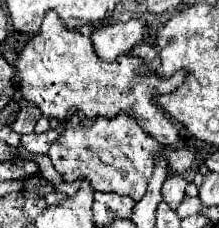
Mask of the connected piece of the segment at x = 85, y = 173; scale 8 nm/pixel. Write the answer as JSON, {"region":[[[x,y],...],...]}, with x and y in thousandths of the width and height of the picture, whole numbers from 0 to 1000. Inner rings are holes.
{"region":[[[543,496],[525,522],[443,513],[416,557],[388,557],[361,504],[324,504],[288,548],[269,610],[242,618],[224,654],[242,732],[288,768],[297,794],[324,803],[379,776],[416,794],[434,838],[516,838],[543,855],[589,855],[616,882],[653,864],[708,741],[708,680],[726,671],[763,680],[772,768],[836,768],[890,724],[900,654],[836,618],[808,645],[753,645],[717,610],[671,592],[635,557],[635,539],[571,496]]]}

